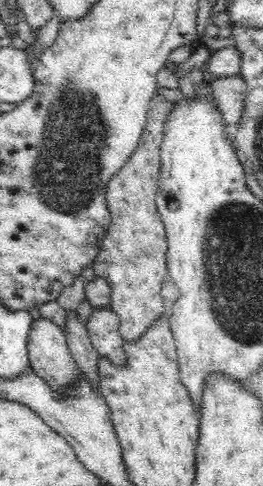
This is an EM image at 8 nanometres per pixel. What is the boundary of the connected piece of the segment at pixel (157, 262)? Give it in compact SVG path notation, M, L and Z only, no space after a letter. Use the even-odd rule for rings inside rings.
M154 95L149 103L146 126L138 141L137 147L130 154L126 165L118 171L117 175L109 181L106 189L106 206L111 212L112 220L106 230L101 249L97 259L92 263L96 277L104 278L111 288L112 302L110 309L117 315L120 323L120 334L125 342L136 342L153 325L159 317L165 315L169 319L169 311L160 294L163 280L168 275L166 253L168 243L166 229L156 208L156 193L158 192L158 178L160 175L160 147L162 144L165 121L169 113L175 108L174 103L169 103L162 96Z

